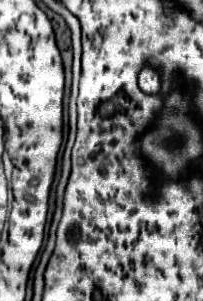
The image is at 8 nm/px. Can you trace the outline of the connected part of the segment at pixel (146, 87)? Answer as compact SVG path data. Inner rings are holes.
M144 64L138 72L138 86L144 94L152 94L152 96L158 96L162 90L162 74L156 72L154 66L150 64Z

